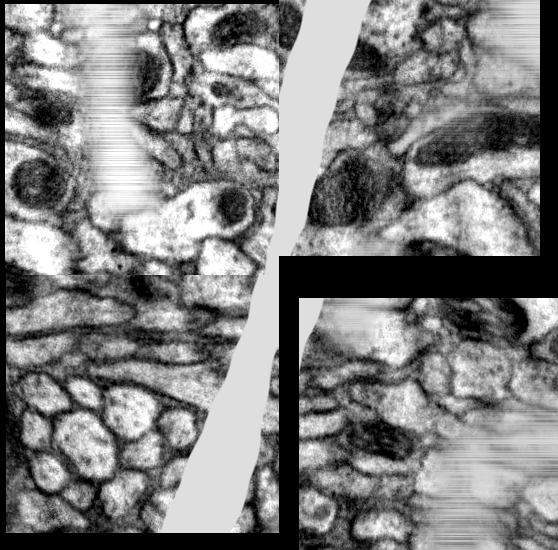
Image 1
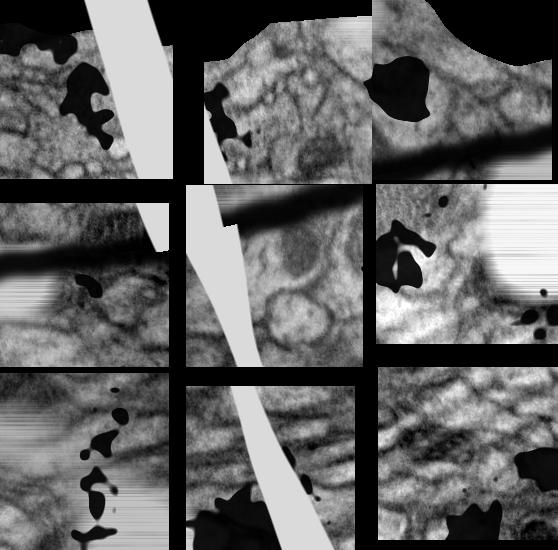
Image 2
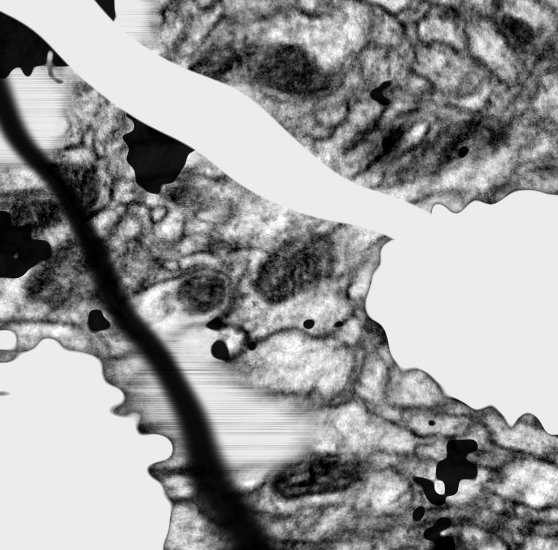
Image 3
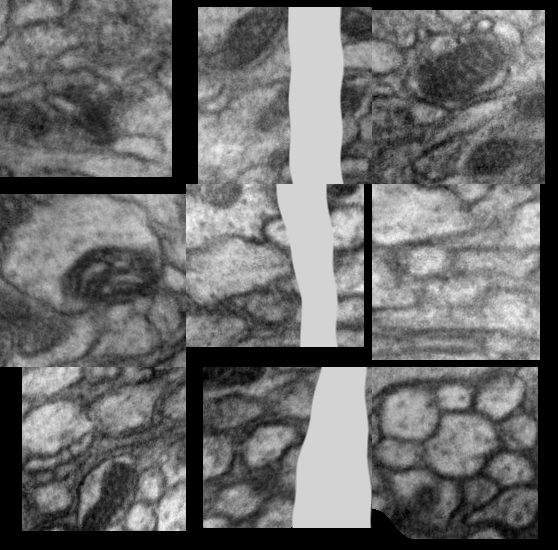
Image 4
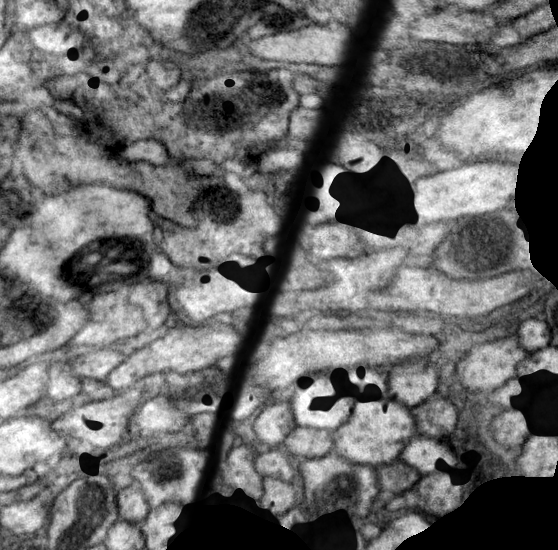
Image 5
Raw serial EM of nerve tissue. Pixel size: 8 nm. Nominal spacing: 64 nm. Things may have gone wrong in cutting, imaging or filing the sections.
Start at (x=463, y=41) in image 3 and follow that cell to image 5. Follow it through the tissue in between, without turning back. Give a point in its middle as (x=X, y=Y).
(x=34, y=10)

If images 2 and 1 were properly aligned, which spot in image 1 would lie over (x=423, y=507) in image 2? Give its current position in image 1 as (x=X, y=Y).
(x=355, y=497)

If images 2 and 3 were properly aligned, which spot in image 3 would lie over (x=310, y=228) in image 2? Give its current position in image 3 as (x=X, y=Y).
(x=215, y=274)

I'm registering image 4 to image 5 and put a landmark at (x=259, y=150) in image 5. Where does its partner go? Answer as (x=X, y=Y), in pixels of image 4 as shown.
(x=281, y=159)

